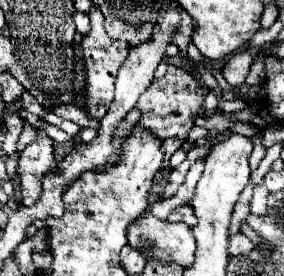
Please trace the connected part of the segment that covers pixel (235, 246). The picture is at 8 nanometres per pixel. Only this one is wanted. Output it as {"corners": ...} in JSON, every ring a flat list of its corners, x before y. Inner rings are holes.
{"corners":[[235,233,231,235,231,243,229,243,229,255,241,255,241,253,249,253,253,249,251,239,247,239,243,233]]}

